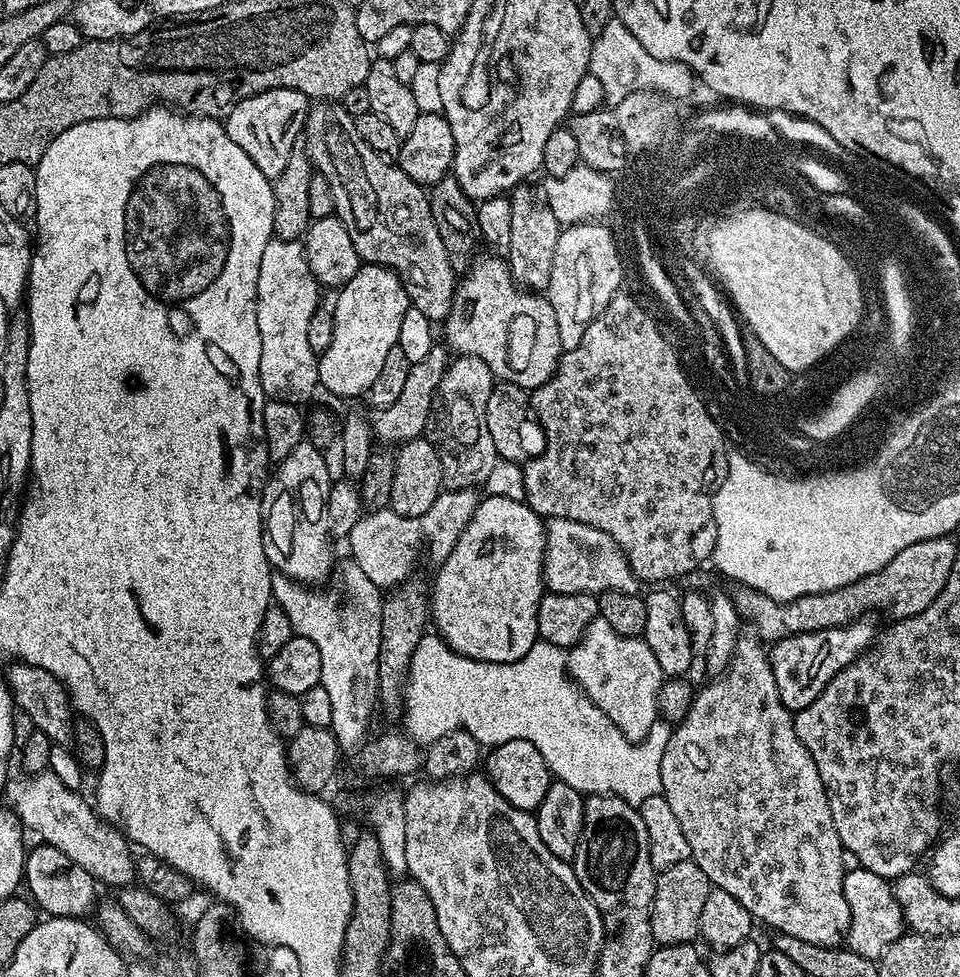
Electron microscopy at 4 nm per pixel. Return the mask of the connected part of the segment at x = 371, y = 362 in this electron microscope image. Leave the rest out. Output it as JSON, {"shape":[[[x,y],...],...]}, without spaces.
{"shape":[[[381,264],[361,266],[358,274],[354,274],[354,278],[350,278],[350,282],[346,282],[335,296],[336,308],[331,309],[334,318],[334,342],[330,342],[326,351],[319,353],[319,387],[323,391],[325,388],[332,396],[363,397],[370,390],[370,386],[374,386],[374,378],[378,378],[378,373],[386,363],[386,354],[390,354],[390,350],[396,347],[398,329],[402,326],[402,317],[406,315],[410,301],[398,274]]]}

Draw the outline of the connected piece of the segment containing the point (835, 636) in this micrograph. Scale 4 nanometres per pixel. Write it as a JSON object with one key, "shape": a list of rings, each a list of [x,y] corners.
{"shape":[[[861,618],[843,624],[837,628],[827,628],[817,632],[799,632],[796,636],[787,636],[775,641],[770,648],[772,673],[778,686],[778,694],[788,711],[801,712],[833,678],[850,662],[854,662],[868,648],[876,643],[878,627],[872,618]]]}

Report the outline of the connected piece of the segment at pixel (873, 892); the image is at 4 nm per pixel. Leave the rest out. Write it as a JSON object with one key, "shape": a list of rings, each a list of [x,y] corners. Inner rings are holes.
{"shape":[[[850,868],[844,873],[844,893],[846,906],[850,906],[850,926],[846,947],[854,954],[862,954],[862,958],[879,961],[884,951],[906,932],[902,906],[898,906],[894,898],[891,883],[874,874],[874,870]]]}

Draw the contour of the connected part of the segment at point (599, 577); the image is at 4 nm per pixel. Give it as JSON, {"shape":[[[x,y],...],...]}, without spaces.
{"shape":[[[557,516],[547,521],[544,533],[544,587],[548,592],[590,594],[598,598],[603,592],[637,594],[641,591],[641,581],[637,580],[634,570],[630,570],[627,554],[610,534],[594,530],[589,524]]]}

